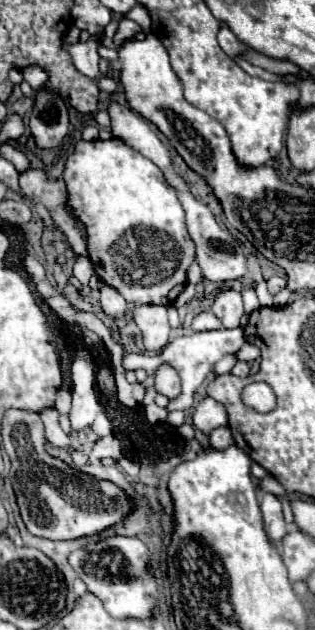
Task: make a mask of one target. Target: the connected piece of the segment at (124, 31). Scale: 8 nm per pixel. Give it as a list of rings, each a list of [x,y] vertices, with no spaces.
[[[123,19],[121,23],[119,23],[119,29],[117,29],[117,33],[115,33],[115,45],[117,45],[117,41],[123,41],[123,39],[129,39],[129,37],[133,37],[133,35],[137,35],[141,31],[141,27],[135,23],[135,21],[129,21],[129,19]]]

